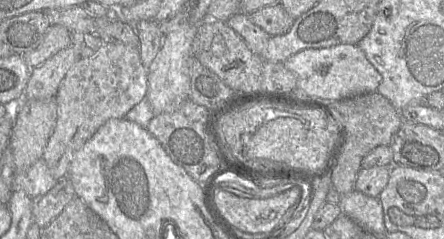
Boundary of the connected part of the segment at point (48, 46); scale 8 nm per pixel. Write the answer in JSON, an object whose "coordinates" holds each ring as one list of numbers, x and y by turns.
{"coordinates":[[51,25,42,43,31,52,22,55,30,68,40,66,53,55,71,45,71,32,63,25]]}

